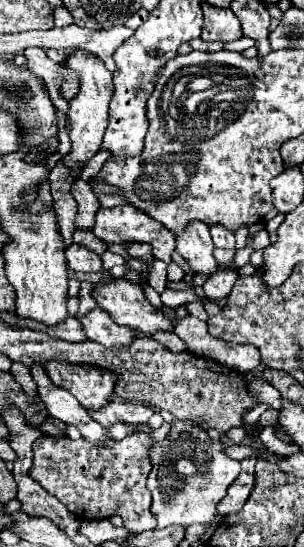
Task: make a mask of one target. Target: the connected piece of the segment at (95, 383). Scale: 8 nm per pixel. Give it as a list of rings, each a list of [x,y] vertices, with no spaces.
[[[48,362],[44,370],[54,386],[74,394],[86,410],[100,410],[114,394],[116,374],[110,370],[96,370],[94,366],[64,366],[64,362]]]

